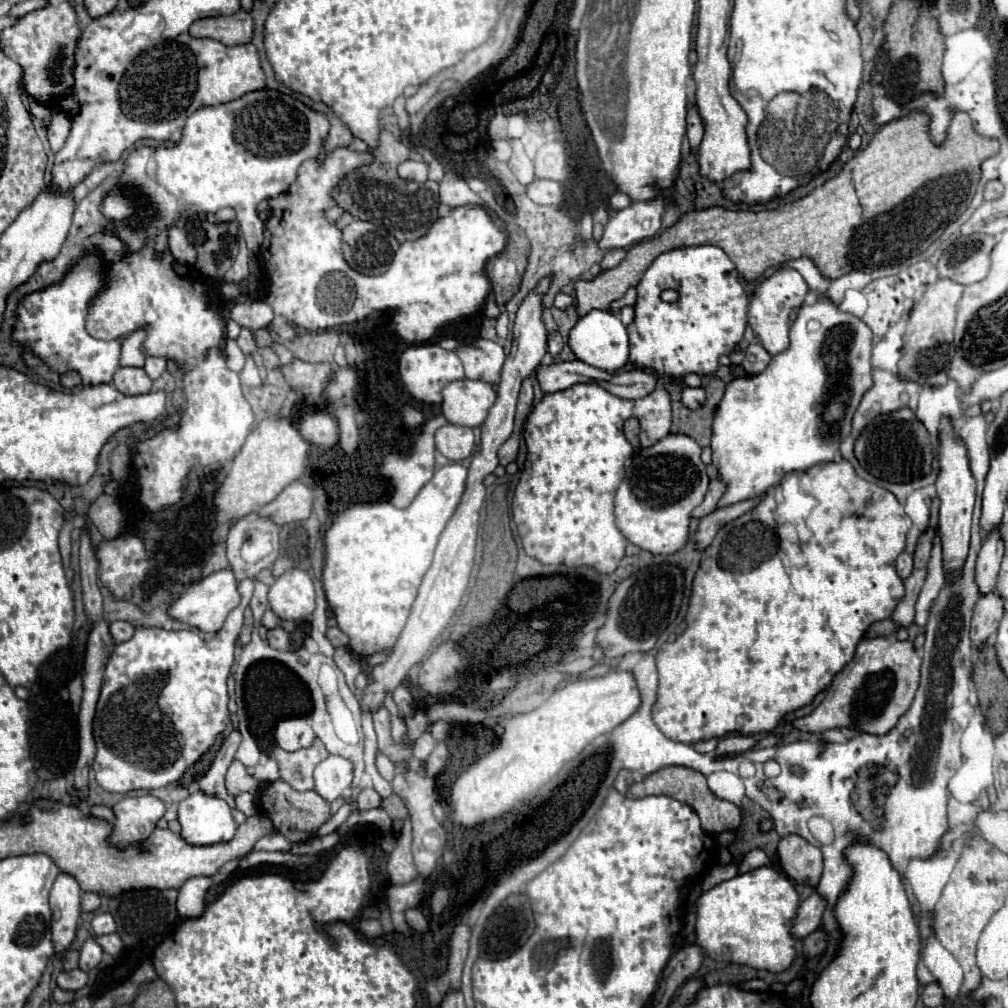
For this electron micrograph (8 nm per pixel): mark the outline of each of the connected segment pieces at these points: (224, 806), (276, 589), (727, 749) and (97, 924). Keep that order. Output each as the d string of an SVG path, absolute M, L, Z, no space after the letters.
M204 791L192 793L178 805L178 821L182 825L180 835L192 845L210 845L230 841L236 833L236 821L230 805Z
M288 569L276 579L268 593L268 609L280 619L302 621L312 615L316 607L316 593L312 577L302 569Z
M730 735L720 739L716 747L716 755L736 755L736 753L746 753L756 745L756 737L752 735Z
M98 913L92 919L92 929L96 935L108 935L108 933L116 933L118 925L110 913Z

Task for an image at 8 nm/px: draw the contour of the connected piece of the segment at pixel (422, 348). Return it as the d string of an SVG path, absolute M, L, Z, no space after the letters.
M412 345L400 355L400 377L402 377L402 383L406 385L406 389L410 391L410 395L416 397L418 401L442 403L442 389L452 381L464 379L464 365L454 351L446 351L440 345Z

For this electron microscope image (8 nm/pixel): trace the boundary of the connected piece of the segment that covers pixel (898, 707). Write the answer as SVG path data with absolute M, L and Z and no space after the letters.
M888 637L862 639L854 659L834 677L824 701L808 715L794 719L792 725L800 731L822 733L826 729L854 729L858 735L886 735L894 729L900 717L910 709L918 683L922 659L912 641L898 641Z

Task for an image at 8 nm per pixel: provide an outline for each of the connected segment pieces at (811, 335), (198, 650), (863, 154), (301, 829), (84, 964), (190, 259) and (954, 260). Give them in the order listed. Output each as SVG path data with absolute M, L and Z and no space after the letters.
M818 297L816 303L802 305L800 311L798 311L796 321L790 327L790 345L788 345L788 349L782 351L782 353L778 353L778 355L774 355L772 361L770 361L770 365L762 373L752 375L752 377L740 377L740 379L730 381L726 385L726 391L724 391L724 397L722 397L720 405L716 407L714 423L712 423L712 445L710 445L712 447L712 463L718 467L720 477L726 479L726 487L728 487L726 489L726 495L722 497L722 503L718 503L718 507L724 507L726 503L738 503L742 499L750 499L750 495L764 493L770 487L778 485L786 473L806 471L806 469L810 469L810 467L814 467L818 463L834 461L834 457L838 455L840 443L850 435L850 421L852 421L854 411L858 409L858 403L860 403L862 395L872 387L870 355L872 355L872 331L868 329L868 325L860 317L840 311L838 305L830 297Z
M252 579L240 581L238 591L242 593L242 603L228 615L224 627L210 641L204 641L194 631L138 627L130 641L118 643L114 647L104 671L102 693L94 717L94 737L98 751L92 769L102 789L112 793L128 793L132 789L160 789L176 783L228 727L230 711L226 679L234 663L234 641L240 635L244 623L244 609L248 607L254 591Z
M910 111L906 117L894 119L882 129L876 131L868 147L856 153L844 169L822 187L814 189L800 201L794 201L786 207L776 211L728 211L722 207L710 207L702 211L688 211L684 213L672 227L668 227L662 235L644 239L628 249L626 259L616 265L614 269L602 271L592 281L576 281L576 299L578 299L578 313L584 315L592 309L608 309L614 299L624 297L630 285L636 285L650 263L664 251L676 247L694 247L694 245L716 245L730 255L736 265L738 275L752 281L760 277L768 267L780 267L782 263L796 259L796 257L812 257L818 269L830 277L838 279L852 271L876 271L880 267L894 267L904 259L910 259L922 251L926 251L952 223L958 215L968 207L968 201L976 193L980 183L980 167L986 159L994 157L1000 151L1000 141L992 137L984 137L974 131L968 115L964 111L956 111L952 115L950 127L946 131L944 143L936 145L930 139L930 117L924 111Z
M282 779L264 785L260 793L260 805L262 805L262 813L272 819L276 831L280 831L290 843L300 843L316 837L318 827L326 823L326 819L330 817L330 803L324 801L316 791L302 791L302 793L294 791Z
M90 937L80 949L80 969L82 971L94 969L102 961L102 955L104 955L104 949L96 943L96 939Z
M178 227L168 229L168 247L172 255L178 259L178 263L186 263L186 265L194 263L194 247L186 243L186 235L184 231L178 231Z
M968 235L956 239L940 257L938 273L940 277L954 279L962 285L972 285L982 281L990 271L990 253L996 247L996 239L990 235Z

